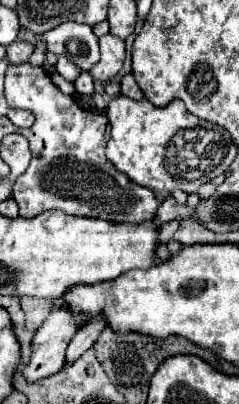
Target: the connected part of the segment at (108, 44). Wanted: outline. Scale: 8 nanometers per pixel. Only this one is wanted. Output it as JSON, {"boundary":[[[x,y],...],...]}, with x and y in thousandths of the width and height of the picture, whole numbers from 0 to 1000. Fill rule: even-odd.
{"boundary":[[[435,87],[435,92],[418,92],[418,131],[427,131],[427,141],[377,171],[377,186],[393,191],[393,200],[460,200],[510,171],[510,156],[527,141],[519,101],[477,87]]]}

